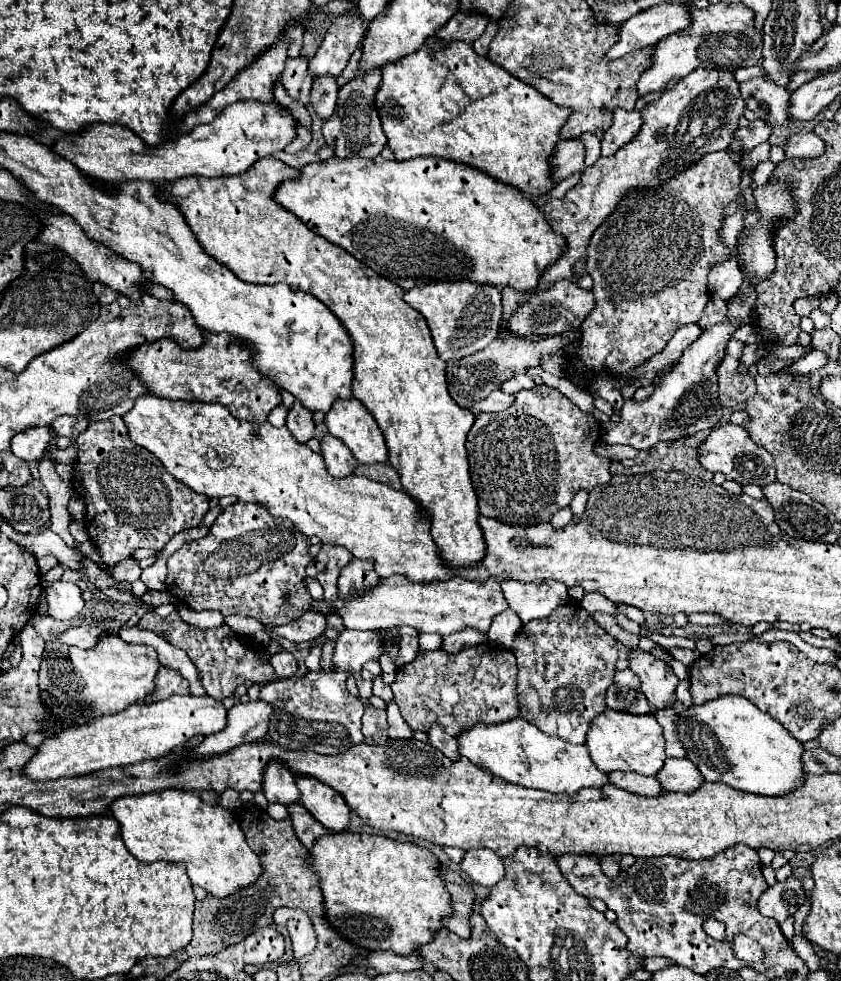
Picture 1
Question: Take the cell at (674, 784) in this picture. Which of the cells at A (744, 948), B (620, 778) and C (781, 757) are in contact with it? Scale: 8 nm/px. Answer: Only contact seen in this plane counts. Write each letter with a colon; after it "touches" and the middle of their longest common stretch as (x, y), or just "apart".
A: apart
B: touches (659, 783)
C: touches (696, 767)

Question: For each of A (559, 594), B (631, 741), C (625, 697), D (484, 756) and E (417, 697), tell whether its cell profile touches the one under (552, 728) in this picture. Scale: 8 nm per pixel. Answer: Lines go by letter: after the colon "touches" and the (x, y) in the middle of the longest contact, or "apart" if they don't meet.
A: touches (547, 615)
B: touches (591, 722)
C: touches (607, 689)
D: touches (550, 734)
E: touches (516, 681)

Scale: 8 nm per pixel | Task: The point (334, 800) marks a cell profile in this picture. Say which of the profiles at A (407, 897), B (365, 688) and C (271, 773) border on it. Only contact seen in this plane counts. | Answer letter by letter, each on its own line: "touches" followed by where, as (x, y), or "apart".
A: touches (338, 832)
B: apart
C: touches (297, 788)

